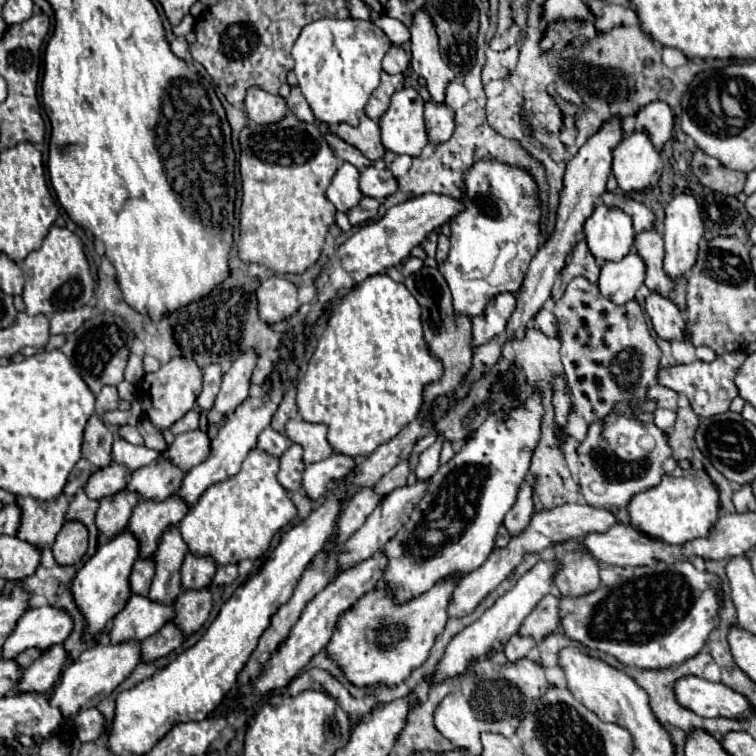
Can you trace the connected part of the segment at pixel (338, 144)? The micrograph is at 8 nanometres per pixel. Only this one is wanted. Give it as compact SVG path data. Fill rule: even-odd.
M325 132L323 138L325 138L325 142L331 146L331 150L333 150L341 160L345 160L345 162L349 162L349 164L353 164L353 166L357 166L357 168L361 168L361 166L367 168L367 166L373 164L373 162L369 162L357 148L349 146L349 144L343 142L341 138L337 138L337 134Z

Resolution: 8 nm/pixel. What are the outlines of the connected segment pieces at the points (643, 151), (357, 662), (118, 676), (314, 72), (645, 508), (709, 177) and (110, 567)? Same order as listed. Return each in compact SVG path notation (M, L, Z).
M633 132L613 152L613 174L623 192L653 184L663 172L663 156L645 132Z
M455 578L439 582L433 590L413 598L401 606L393 604L385 588L375 588L357 600L357 604L341 614L333 638L327 644L329 656L345 670L351 684L377 686L401 684L411 670L419 668L447 622L447 602L451 598Z
M97 642L93 648L85 650L77 660L73 660L61 674L61 680L55 684L49 704L61 710L63 720L75 718L79 710L93 708L101 700L105 700L139 664L141 644L139 642L121 642L121 644L101 644Z
M321 18L307 24L293 44L291 54L295 60L293 72L299 80L299 88L315 118L327 126L343 122L357 126L359 114L363 114L367 100L379 86L381 60L389 48L391 42L385 32L369 20Z
M679 468L665 474L661 484L655 488L635 494L629 502L629 514L633 528L645 532L647 536L659 538L667 544L683 544L709 534L719 518L719 488L705 470Z
M695 150L693 160L691 160L691 170L703 186L721 194L729 194L729 196L737 196L739 192L743 192L743 184L747 178L745 172L729 170L721 166L717 158L711 158L701 150Z
M125 530L125 532L117 534L117 538L99 546L97 552L85 562L85 566L81 570L77 570L77 574L71 582L71 594L85 620L83 640L93 640L97 634L101 634L109 626L109 622L125 608L125 602L131 598L129 574L131 574L131 566L137 558L139 558L137 540L133 538L133 534L129 534Z

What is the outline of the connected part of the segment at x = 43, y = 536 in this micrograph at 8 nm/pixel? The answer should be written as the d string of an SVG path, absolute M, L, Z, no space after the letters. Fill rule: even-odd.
M61 494L55 502L33 502L33 498L17 496L17 506L21 508L17 538L31 542L37 548L53 546L55 536L65 524L65 514L69 508L67 498Z

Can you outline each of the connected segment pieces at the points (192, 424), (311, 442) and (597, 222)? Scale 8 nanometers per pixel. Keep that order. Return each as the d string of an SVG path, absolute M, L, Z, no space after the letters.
M189 410L181 420L177 420L171 426L171 432L177 436L177 434L189 432L189 430L197 430L197 426L199 426L199 412L197 410Z
M289 420L285 432L291 442L303 446L303 462L313 464L325 460L333 454L333 448L327 442L327 426L311 424L305 420Z
M599 202L585 222L585 240L595 258L617 262L629 254L635 240L631 218L621 208Z

